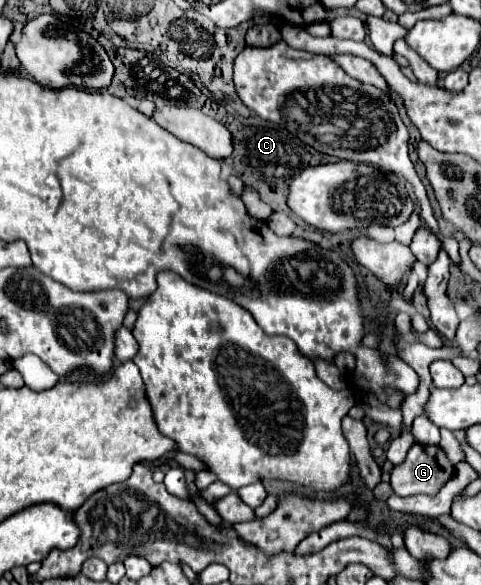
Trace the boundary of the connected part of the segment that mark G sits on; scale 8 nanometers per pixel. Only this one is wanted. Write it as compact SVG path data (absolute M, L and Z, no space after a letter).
M415 443L401 465L391 471L391 487L397 495L435 495L455 475L455 465L439 445Z

